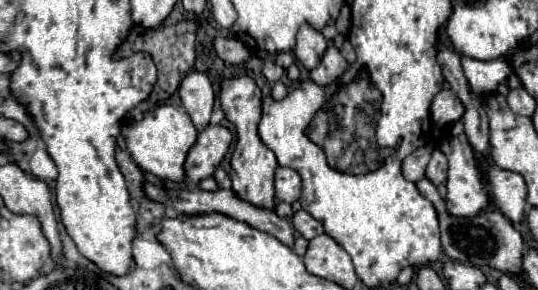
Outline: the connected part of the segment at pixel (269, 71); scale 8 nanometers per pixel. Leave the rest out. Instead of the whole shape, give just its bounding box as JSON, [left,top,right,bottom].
[262,61,284,83]

